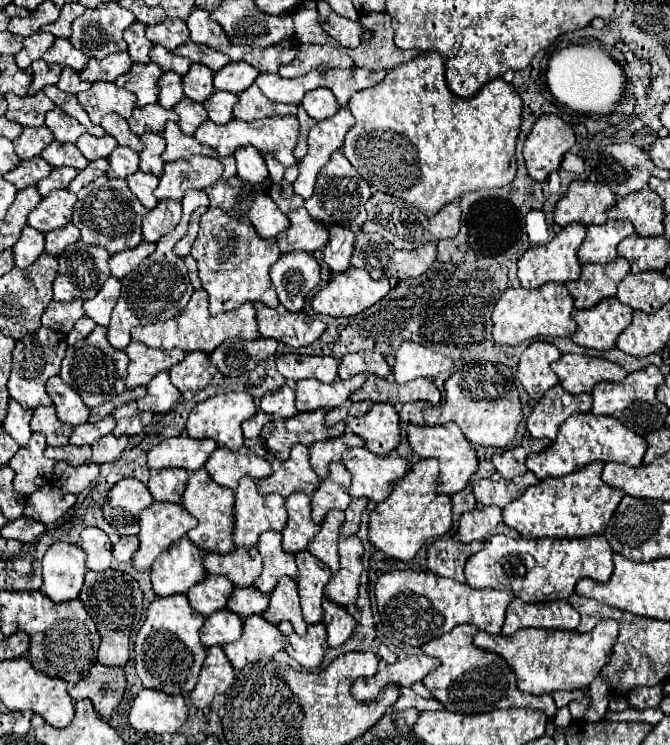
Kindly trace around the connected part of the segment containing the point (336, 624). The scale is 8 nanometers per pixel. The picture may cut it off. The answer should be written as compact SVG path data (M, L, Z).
M324 598L322 608L324 608L322 622L324 622L326 632L328 632L328 646L336 648L352 636L354 620L344 608L340 608L338 604L332 604L328 598Z

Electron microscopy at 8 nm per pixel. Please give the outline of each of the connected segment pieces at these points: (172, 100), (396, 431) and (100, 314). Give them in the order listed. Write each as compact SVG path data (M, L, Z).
M166 72L160 78L160 98L158 98L158 102L162 104L162 108L168 108L170 110L182 98L184 98L182 76L178 76L176 72Z
M374 404L366 416L348 416L346 424L354 434L364 438L366 448L374 454L390 454L400 444L400 422L390 404Z
M110 276L106 280L106 284L102 286L102 290L92 300L84 302L84 312L96 324L108 326L110 314L112 314L112 308L116 306L116 302L118 302L118 296L120 296L120 280L114 278L114 276Z

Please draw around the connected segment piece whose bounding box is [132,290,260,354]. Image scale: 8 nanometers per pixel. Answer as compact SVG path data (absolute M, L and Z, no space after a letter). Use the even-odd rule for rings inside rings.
M196 290L190 298L190 302L186 304L186 308L174 316L172 320L166 322L156 322L150 326L140 326L132 330L132 340L138 340L146 346L152 348L180 348L184 352L192 352L192 350L202 350L202 352L214 352L214 348L218 348L224 340L228 338L242 338L242 340L256 340L258 334L258 324L256 324L256 312L252 304L244 304L232 312L226 314L216 314L212 316L208 312L208 294L206 290Z

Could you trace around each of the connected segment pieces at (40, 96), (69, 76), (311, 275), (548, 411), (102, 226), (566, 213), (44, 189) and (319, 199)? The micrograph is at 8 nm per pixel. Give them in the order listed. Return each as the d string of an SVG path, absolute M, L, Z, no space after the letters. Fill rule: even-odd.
M38 92L34 96L6 94L4 98L8 100L6 118L22 126L44 126L44 114L54 108L52 100L44 92Z
M64 66L64 68L62 68L62 76L60 76L60 80L58 80L56 86L58 86L62 92L78 94L78 92L82 92L82 90L88 90L88 88L90 88L90 82L80 80L80 76L78 76L76 70Z
M286 252L270 268L270 278L280 304L290 312L300 312L306 296L320 282L320 266L310 252Z
M560 386L550 388L544 398L534 406L528 418L528 432L534 438L554 440L560 424L573 414L573 406L579 406L577 400L577 396L566 392Z
M100 176L78 192L78 200L72 208L72 224L80 230L84 244L104 246L110 254L116 254L142 242L140 226L146 212L148 210L130 192L126 180L110 180L108 176Z
M574 180L568 186L566 196L556 204L554 208L554 222L558 226L568 226L570 222L580 222L584 226L590 224L604 224L606 222L606 210L614 204L614 194L606 184L600 182L584 182L584 180Z
M60 166L60 168L52 168L50 176L40 180L36 184L40 196L48 196L52 190L56 188L68 188L68 184L72 182L72 178L78 174L76 168L68 168L68 166Z
M334 152L330 162L318 172L318 180L314 186L314 194L306 200L306 210L312 218L324 224L344 224L352 230L358 230L366 222L364 204L370 198L368 182L352 168L352 164L342 156L342 152Z

